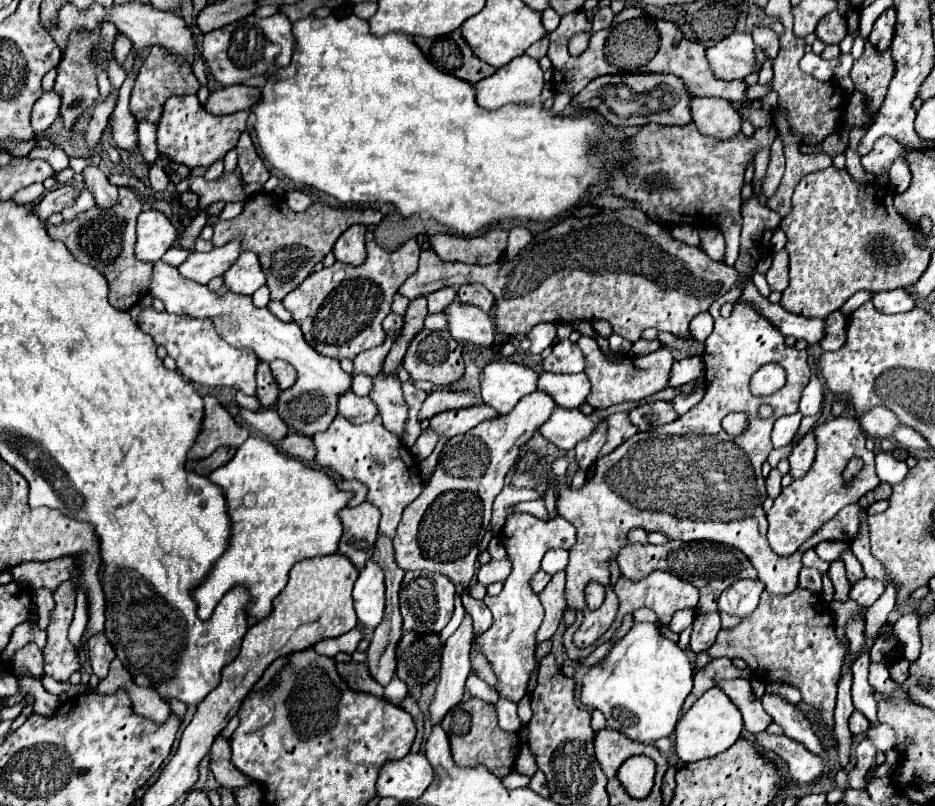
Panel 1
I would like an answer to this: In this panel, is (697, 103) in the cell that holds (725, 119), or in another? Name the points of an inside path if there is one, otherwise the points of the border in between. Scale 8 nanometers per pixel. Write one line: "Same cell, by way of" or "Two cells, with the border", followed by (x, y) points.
Same cell, by way of (714, 104)

